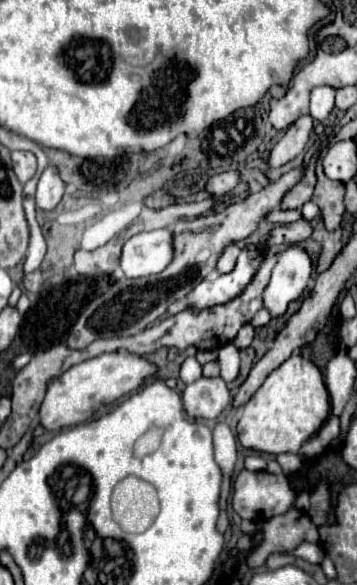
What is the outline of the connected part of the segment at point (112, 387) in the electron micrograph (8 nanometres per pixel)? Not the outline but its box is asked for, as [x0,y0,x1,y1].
[39,352,157,430]

